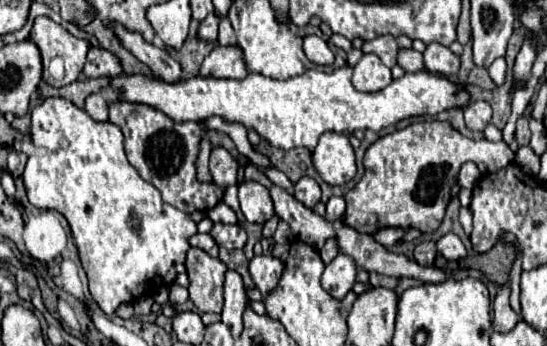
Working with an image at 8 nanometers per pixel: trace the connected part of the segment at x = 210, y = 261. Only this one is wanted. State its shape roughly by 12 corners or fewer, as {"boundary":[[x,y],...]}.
{"boundary":[[203,249],[187,251],[189,299],[221,313],[227,265]]}

